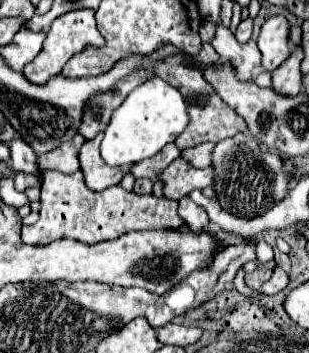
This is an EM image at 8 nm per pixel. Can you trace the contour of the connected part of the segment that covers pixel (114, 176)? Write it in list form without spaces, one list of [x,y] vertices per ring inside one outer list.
[[[97,135],[91,141],[85,141],[85,145],[81,147],[81,153],[79,153],[79,161],[81,161],[83,175],[85,175],[85,183],[93,191],[103,191],[103,189],[107,189],[111,185],[117,185],[132,166],[132,164],[121,167],[107,165],[101,159],[99,145],[101,145],[101,135]]]

